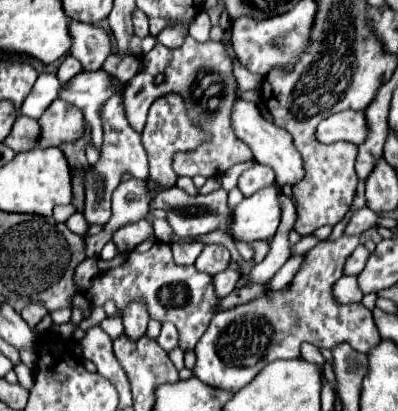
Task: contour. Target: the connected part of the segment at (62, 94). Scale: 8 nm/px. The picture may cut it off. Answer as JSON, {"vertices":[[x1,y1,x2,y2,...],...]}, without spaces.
{"vertices":[[104,70,82,72,66,84,62,84,58,92,58,98,62,98,68,104,74,104,84,112,84,118,92,126,92,140,98,148,102,146,102,124,98,108,110,94,114,94,114,90,110,88,110,80,112,76]]}

